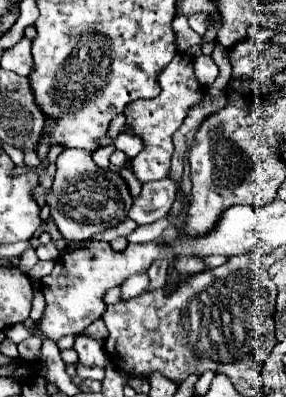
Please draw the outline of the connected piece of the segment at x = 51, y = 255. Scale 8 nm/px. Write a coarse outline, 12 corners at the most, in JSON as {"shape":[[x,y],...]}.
{"shape":[[54,242],[40,244],[36,256],[40,260],[58,260],[60,250]]}

